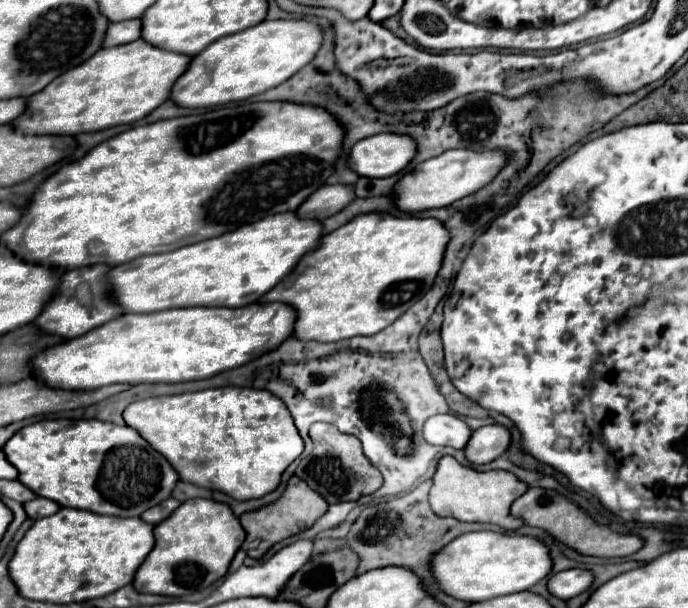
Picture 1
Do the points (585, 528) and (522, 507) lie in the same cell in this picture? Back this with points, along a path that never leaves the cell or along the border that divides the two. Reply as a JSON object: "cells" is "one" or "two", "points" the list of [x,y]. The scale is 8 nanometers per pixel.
{"cells":"one","points":[[555,512]]}

